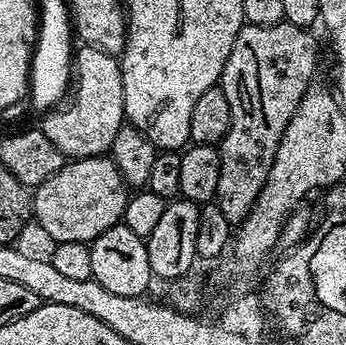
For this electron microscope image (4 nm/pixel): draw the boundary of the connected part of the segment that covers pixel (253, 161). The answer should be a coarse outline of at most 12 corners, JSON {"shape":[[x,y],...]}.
{"shape":[[246,24],[214,202],[243,222],[313,85],[311,29]]}

